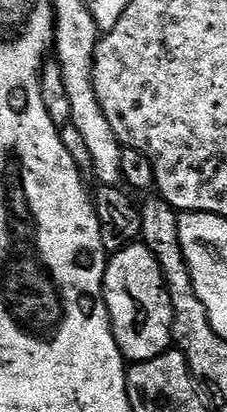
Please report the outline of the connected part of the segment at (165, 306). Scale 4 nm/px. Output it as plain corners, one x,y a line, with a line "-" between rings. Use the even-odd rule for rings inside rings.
129,245
107,260
102,297
106,300
110,327
114,331
118,349
127,362
156,359
156,355
171,348
174,328
172,299
166,290
166,281
162,278
158,261
147,245

